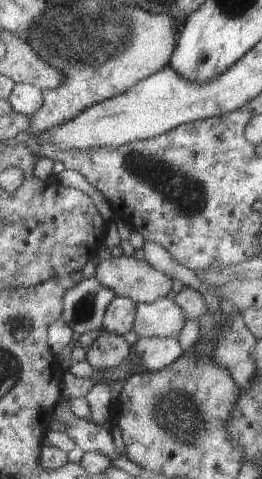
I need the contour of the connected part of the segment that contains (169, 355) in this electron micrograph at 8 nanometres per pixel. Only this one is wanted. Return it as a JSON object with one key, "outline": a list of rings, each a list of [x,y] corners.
{"outline":[[[176,336],[165,339],[140,338],[134,346],[135,352],[143,361],[142,366],[148,371],[160,372],[185,355]]]}

